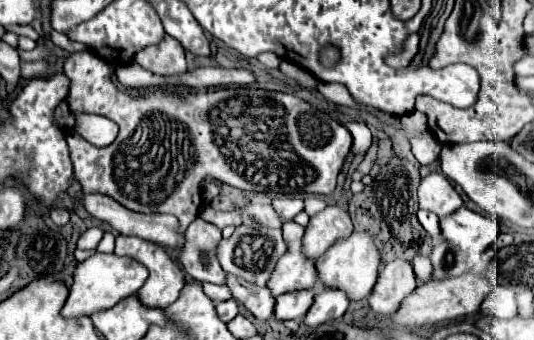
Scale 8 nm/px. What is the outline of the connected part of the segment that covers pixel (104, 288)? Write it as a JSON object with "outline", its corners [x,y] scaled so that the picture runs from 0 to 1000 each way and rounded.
{"outline":[[[178,744],[174,756],[159,762],[155,774],[148,774],[140,785],[137,803],[137,838],[129,844],[129,874],[125,891],[114,915],[118,932],[148,932],[148,926],[174,926],[189,909],[212,903],[219,897],[227,879],[253,868],[264,838],[275,821],[275,791],[268,774],[245,762],[245,756],[223,756],[215,744],[200,750],[200,744]]]}

